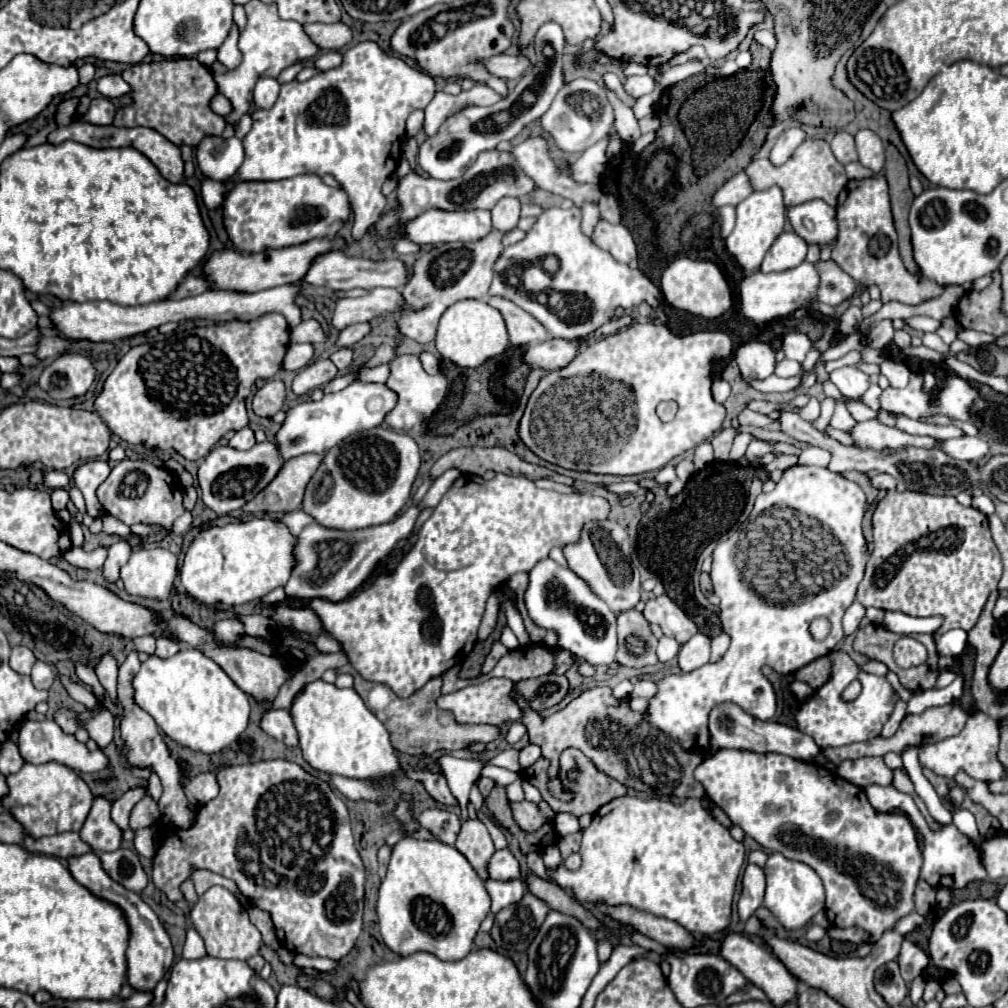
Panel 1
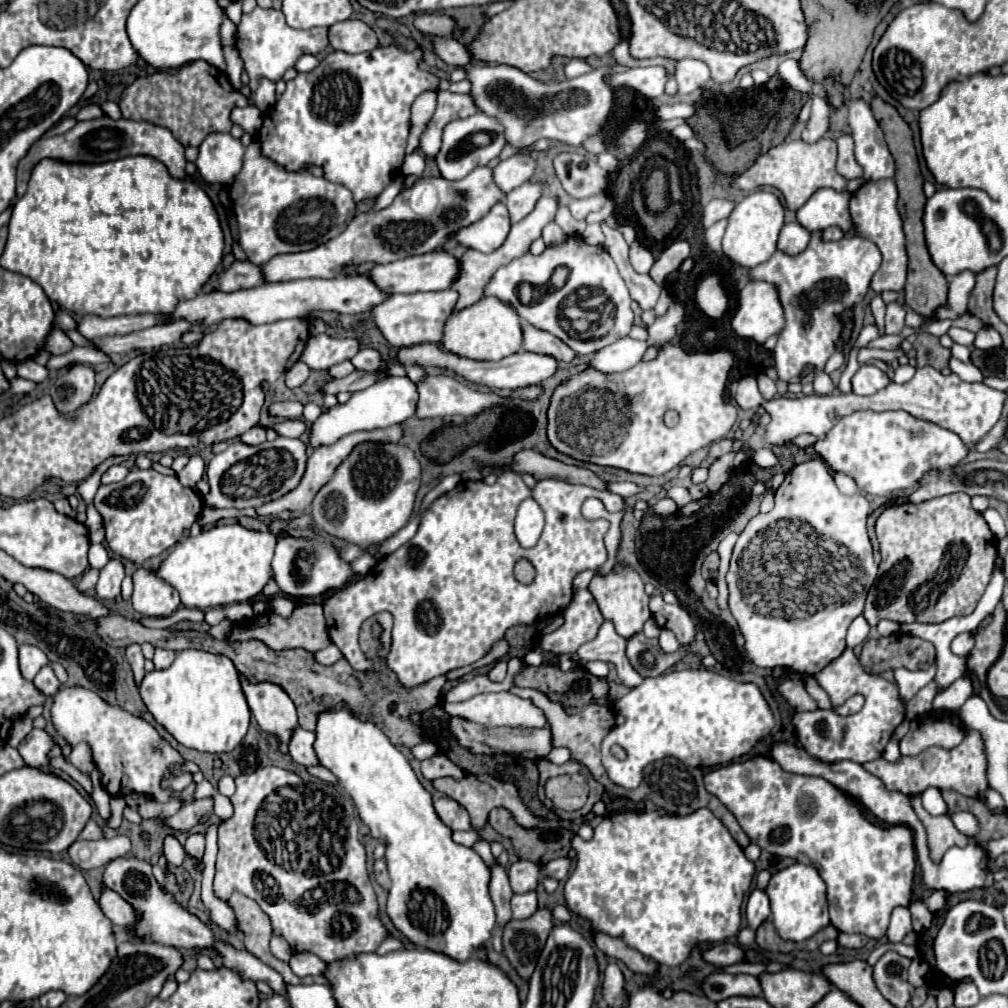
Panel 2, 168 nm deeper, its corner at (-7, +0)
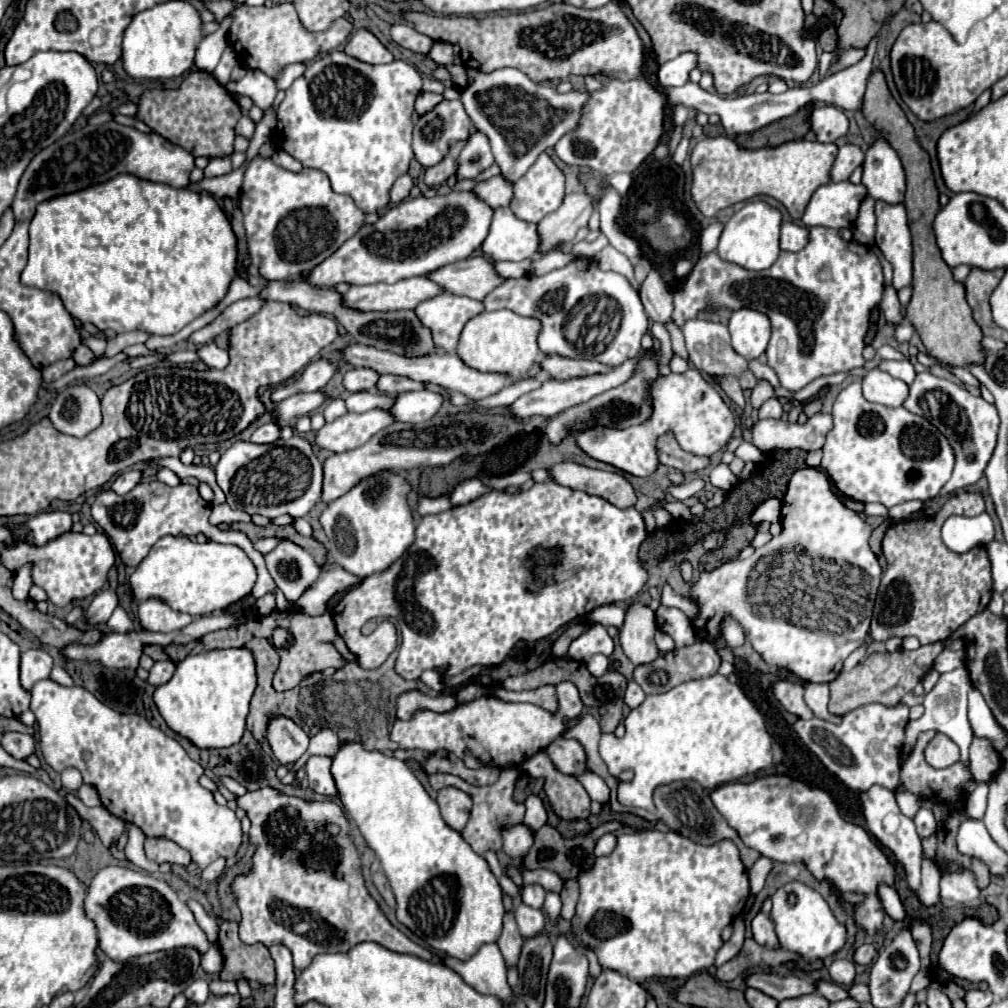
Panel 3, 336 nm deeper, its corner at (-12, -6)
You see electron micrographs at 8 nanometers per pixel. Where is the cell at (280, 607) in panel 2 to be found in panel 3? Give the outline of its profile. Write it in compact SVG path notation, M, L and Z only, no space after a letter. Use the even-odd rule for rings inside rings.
M141 481L135 489L131 489L125 495L117 495L113 491L101 491L97 495L95 503L91 505L91 515L93 515L95 523L109 535L109 541L111 541L113 549L119 553L121 561L127 567L137 567L149 555L151 547L165 535L193 537L197 533L203 533L211 541L235 543L235 545L243 547L243 551L247 551L247 555L251 555L251 561L257 567L257 583L255 583L253 593L251 593L253 597L263 597L265 593L271 593L271 595L275 595L279 611L293 609L295 603L285 599L283 591L279 591L279 587L275 585L275 581L271 579L271 575L265 567L263 555L255 551L255 547L247 539L247 535L237 533L237 531L221 531L221 529L213 527L209 523L209 513L211 513L211 505L205 499L201 499L195 485L169 487L169 485L159 483L159 481Z

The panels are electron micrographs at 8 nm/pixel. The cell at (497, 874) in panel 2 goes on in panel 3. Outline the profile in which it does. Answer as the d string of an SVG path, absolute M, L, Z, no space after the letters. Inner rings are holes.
M507 911L503 917L503 933L497 941L501 955L505 959L507 965L515 965L517 957L519 957L519 947L523 945L523 937L517 931L517 923L515 923L515 915L513 911Z

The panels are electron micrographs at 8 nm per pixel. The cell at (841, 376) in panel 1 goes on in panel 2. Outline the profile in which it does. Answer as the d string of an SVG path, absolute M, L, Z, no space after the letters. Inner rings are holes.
M862 365L852 379L852 391L858 395L874 395L886 385L890 385L888 375L874 365Z

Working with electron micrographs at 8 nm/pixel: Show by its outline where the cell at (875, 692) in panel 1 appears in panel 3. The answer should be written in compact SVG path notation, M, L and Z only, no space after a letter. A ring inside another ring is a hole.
M869 703L845 713L843 723L839 725L813 717L809 721L797 719L793 729L801 741L821 759L821 763L849 789L865 791L867 787L879 783L893 791L899 785L899 755L905 743L907 721L909 707L905 703Z

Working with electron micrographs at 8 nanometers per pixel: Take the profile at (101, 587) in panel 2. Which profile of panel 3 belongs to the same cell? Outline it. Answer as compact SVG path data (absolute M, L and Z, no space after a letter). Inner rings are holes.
M103 589L103 591L99 591L95 597L93 597L93 601L91 601L91 605L87 607L87 619L89 619L89 623L91 625L101 625L101 623L105 623L109 617L111 617L111 613L113 613L113 609L119 605L119 597L117 597L117 593L113 591L113 589Z

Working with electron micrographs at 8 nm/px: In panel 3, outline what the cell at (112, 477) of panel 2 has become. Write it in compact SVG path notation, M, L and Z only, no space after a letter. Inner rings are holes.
M125 471L125 473L121 473L115 481L113 481L113 485L111 485L111 489L115 491L115 493L119 493L119 495L125 495L127 491L131 491L137 483L141 481L141 471Z

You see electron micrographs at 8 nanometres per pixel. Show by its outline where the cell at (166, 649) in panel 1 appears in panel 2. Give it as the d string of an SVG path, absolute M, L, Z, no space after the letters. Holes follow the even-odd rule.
M156 649L156 653L154 653L154 667L156 669L166 669L166 667L170 667L172 665L172 661L174 661L174 657L176 657L176 653L174 651L166 651L166 649Z

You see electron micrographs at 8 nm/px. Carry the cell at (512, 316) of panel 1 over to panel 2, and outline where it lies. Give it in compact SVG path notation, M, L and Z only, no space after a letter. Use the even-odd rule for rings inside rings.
M524 323L524 351L554 357L558 363L570 363L576 357L576 353L558 337L542 329L536 329L528 323Z

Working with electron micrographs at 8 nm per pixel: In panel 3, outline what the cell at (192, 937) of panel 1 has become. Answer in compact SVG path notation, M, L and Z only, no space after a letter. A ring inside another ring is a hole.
M215 977L209 987L211 987L211 993L213 995L225 995L225 993L235 993L237 991L235 981L223 981L219 977Z

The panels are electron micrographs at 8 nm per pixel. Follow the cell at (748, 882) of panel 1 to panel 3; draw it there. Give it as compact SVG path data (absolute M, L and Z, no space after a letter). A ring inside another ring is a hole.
M759 911L755 915L755 919L751 921L751 931L753 931L753 939L757 943L763 943L767 947L775 947L779 943L777 935L775 935L775 925L773 925L771 917L763 911Z

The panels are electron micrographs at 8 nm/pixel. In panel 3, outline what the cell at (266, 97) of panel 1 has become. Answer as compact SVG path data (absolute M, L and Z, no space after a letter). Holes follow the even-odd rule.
M247 69L247 75L239 81L231 79L227 83L227 89L231 93L241 93L241 95L251 97L253 103L263 111L273 105L275 95L277 95L275 81L269 75L265 75L261 71L253 71L253 69Z

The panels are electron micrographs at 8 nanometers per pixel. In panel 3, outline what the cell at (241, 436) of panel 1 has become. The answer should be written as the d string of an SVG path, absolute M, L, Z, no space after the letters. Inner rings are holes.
M275 423L269 425L261 425L253 435L251 435L251 443L273 443L279 439L279 427Z

